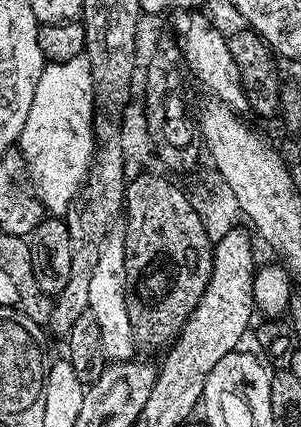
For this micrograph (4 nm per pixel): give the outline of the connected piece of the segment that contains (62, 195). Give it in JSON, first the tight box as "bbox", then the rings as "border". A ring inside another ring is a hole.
{"bbox":[18,58,94,217],"border":[[[89,58],[71,59],[65,63],[45,62],[42,77],[38,77],[34,105],[30,105],[30,117],[26,117],[26,125],[22,125],[18,151],[24,154],[24,163],[28,166],[28,175],[32,178],[32,187],[36,190],[41,205],[53,216],[64,217],[69,214],[76,201],[78,185],[83,183],[81,176],[84,175],[85,164],[88,163],[89,138],[94,126],[92,103],[94,104],[94,84]]]}

